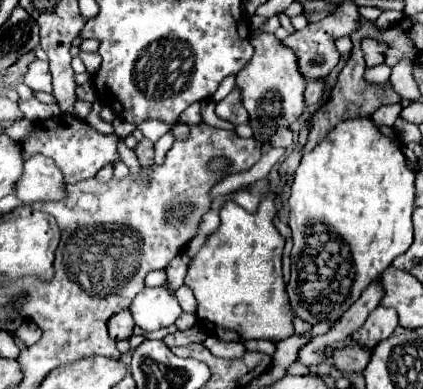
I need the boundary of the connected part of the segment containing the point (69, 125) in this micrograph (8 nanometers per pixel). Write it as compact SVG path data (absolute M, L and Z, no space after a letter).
M59 114L35 124L33 132L21 144L23 162L35 154L53 158L53 162L63 170L67 184L93 178L99 172L99 168L103 168L105 164L115 164L119 160L117 136L105 136L73 114Z

